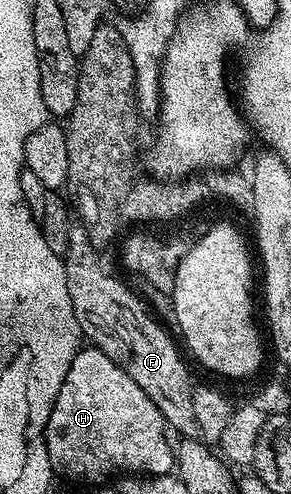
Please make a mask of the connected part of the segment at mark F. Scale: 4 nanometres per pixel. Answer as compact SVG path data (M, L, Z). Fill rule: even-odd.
M73 224L70 228L70 248L62 256L66 272L66 288L70 292L70 304L74 304L74 316L80 325L80 333L88 338L95 349L100 350L114 364L123 366L124 371L154 400L162 412L165 423L177 435L185 438L197 437L194 420L194 382L188 379L184 367L185 355L181 347L172 343L172 338L144 311L136 294L124 282L104 271L97 247L90 244L83 225ZM180 350L181 354L180 355ZM176 429L176 430L175 430Z

